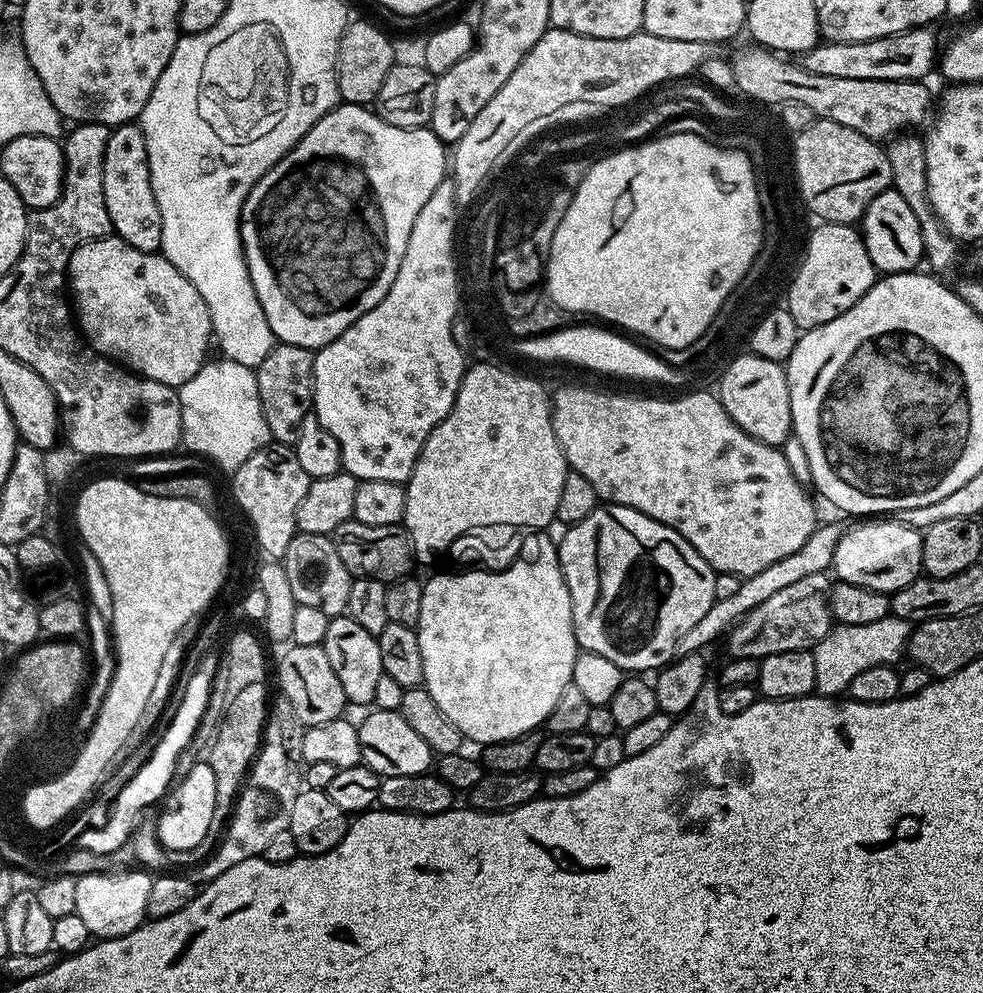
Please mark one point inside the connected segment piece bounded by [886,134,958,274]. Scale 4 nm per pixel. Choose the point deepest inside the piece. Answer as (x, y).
(906, 152)

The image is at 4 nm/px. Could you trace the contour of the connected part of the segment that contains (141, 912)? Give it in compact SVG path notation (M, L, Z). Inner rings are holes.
M139 871L124 872L121 876L82 875L77 879L78 902L75 912L80 915L82 922L86 922L93 937L125 936L145 923L148 916L146 898L150 898L153 877L147 871Z

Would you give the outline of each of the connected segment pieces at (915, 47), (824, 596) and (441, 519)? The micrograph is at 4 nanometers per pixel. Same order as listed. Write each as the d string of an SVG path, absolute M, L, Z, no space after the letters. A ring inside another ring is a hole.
M925 26L922 28L911 28L908 32L899 32L893 36L887 36L886 38L874 38L870 42L818 42L811 48L809 52L803 53L799 57L799 64L806 70L810 70L810 74L823 74L826 78L862 78L863 80L918 80L923 81L924 75L928 71L935 69L938 64L938 44L936 48L936 36L932 33L931 27Z
M828 572L807 575L783 587L778 594L771 595L757 608L750 609L739 621L746 628L746 658L761 661L770 654L786 654L790 650L803 652L815 648L834 627L829 606L832 586L833 581Z
M476 364L473 366L465 367L464 376L461 379L461 386L458 390L458 394L454 398L454 406L450 410L450 414L446 414L446 418L442 423L434 431L432 431L428 437L426 438L426 442L422 446L422 450L420 451L420 456L416 459L416 465L414 466L414 470L412 471L412 477L408 481L406 481L406 495L404 497L404 518L402 521L403 527L407 528L408 536L412 539L412 555L415 557L417 561L420 560L424 564L432 564L436 559L441 555L442 557L447 553L448 548L453 544L454 541L462 534L466 534L470 530L474 530L475 528L485 528L486 526L514 526L515 528L519 528L521 530L544 530L549 526L548 523L553 523L556 520L556 511L558 510L558 497L562 495L562 482L566 482L566 478L568 477L570 469L564 460L564 452L560 448L560 443L558 442L558 438L554 434L554 426L552 425L552 401L550 399L549 389L544 389L542 385L539 384L538 381L535 380L532 376L519 376L516 372L511 372L508 368L499 368L496 364Z

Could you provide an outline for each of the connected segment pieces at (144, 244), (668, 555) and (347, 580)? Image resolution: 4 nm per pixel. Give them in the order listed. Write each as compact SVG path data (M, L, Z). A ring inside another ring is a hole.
M139 123L122 124L113 127L108 133L106 142L106 158L102 166L102 194L106 202L106 214L112 223L111 231L124 239L135 250L159 253L162 242L162 214L158 210L158 202L154 198L154 190L150 182L150 166L146 154L146 138L142 134Z
M605 503L603 506L598 506L585 520L569 525L564 532L564 536L559 537L557 552L559 566L571 598L572 629L577 647L583 652L601 654L604 658L609 658L610 662L614 662L614 666L618 666L628 674L648 674L644 672L651 673L653 670L663 668L677 655L677 644L682 636L705 617L706 612L717 600L714 590L714 582L718 575L716 569L709 566L706 558L702 558L702 554L698 554L698 550L694 550L694 546L690 546L690 542L686 542L682 534L650 518L645 512L627 508L621 504Z
M297 532L292 537L290 546L286 546L282 563L286 570L286 578L290 581L290 590L294 590L297 604L314 606L329 618L345 615L354 576L346 570L342 558L338 558L338 550L331 535L319 536Z

